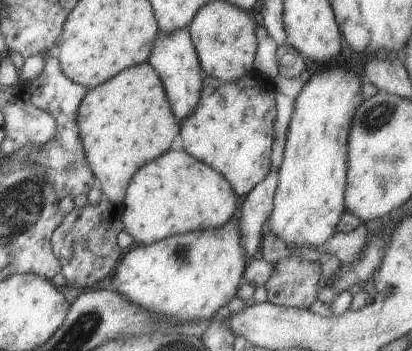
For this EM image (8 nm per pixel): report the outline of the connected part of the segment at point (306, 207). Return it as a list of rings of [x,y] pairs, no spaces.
[[[323,67],[316,71],[304,84],[296,98],[294,111],[290,118],[283,162],[279,169],[279,178],[273,212],[266,229],[270,229],[283,242],[297,243],[298,246],[314,245],[321,250],[332,237],[346,210],[345,189],[347,184],[348,136],[356,110],[366,99],[362,96],[362,79],[350,67]]]

